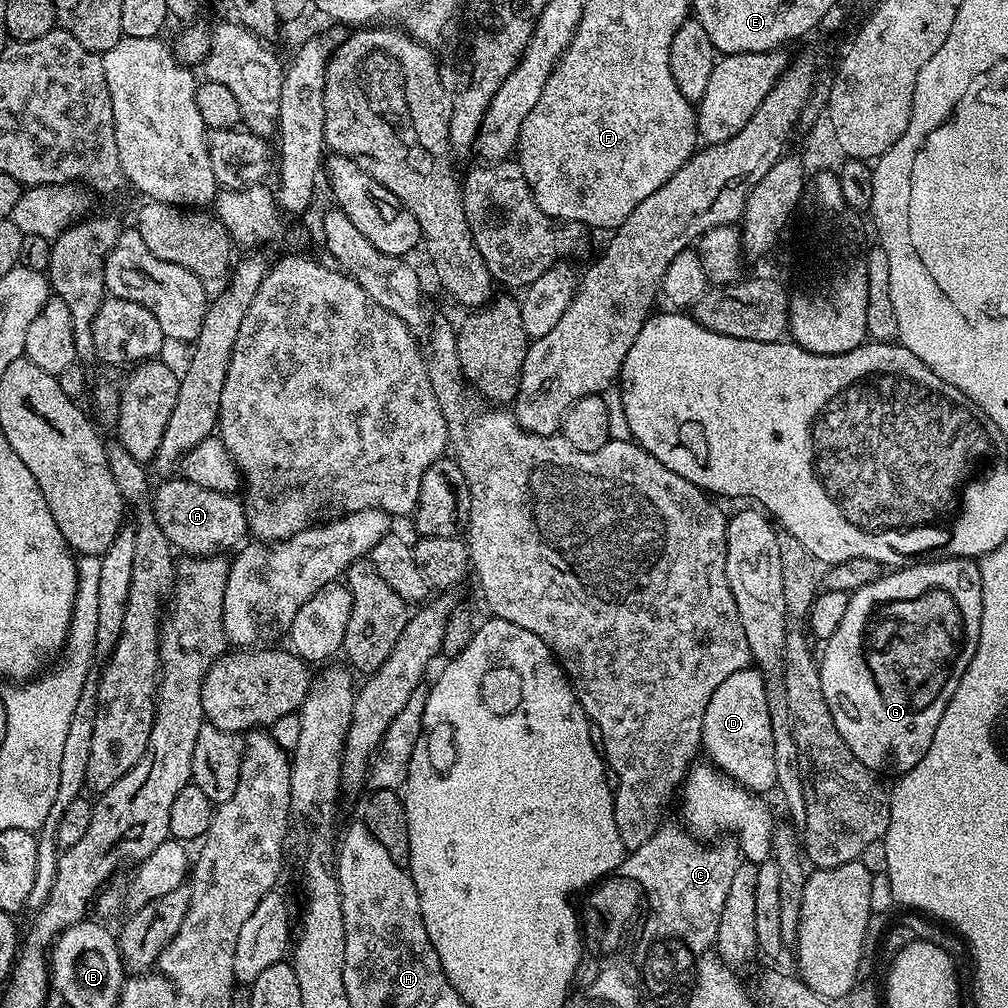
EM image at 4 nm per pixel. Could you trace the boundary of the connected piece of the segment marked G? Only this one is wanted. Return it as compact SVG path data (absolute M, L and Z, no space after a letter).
M972 558L926 560L923 564L909 564L907 568L897 568L883 574L876 581L863 585L849 595L842 626L838 626L838 630L834 630L832 637L823 645L824 657L821 655L818 663L822 678L822 694L826 694L826 706L830 706L830 714L834 714L834 726L838 726L838 734L842 734L846 746L850 746L854 758L858 758L862 766L877 774L903 774L918 766L918 762L922 762L926 750L930 750L934 730L938 730L938 722L942 722L942 714L946 714L946 706L950 698L954 698L954 690L958 690L958 682L962 682L962 674L966 674L966 666L970 666L978 650L981 626L982 578L979 563Z

